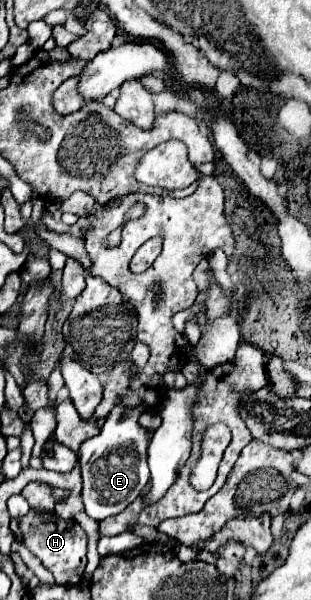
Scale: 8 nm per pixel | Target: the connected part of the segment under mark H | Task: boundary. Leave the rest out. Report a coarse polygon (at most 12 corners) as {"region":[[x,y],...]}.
{"region":[[54,512],[20,518],[22,544],[58,584],[78,584],[88,534]]}

